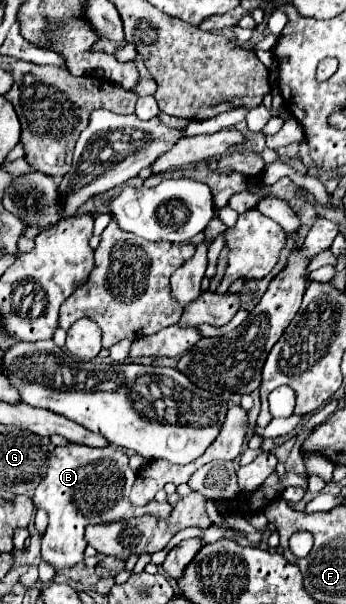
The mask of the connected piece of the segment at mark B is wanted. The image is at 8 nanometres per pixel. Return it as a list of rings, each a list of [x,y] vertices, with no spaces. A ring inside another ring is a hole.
[[[81,444],[57,446],[49,458],[47,474],[37,486],[35,506],[45,508],[49,526],[41,538],[41,558],[47,560],[57,572],[71,568],[83,560],[87,546],[85,528],[99,522],[127,520],[143,514],[167,518],[171,506],[167,502],[149,502],[149,506],[133,506],[129,500],[135,474],[129,468],[129,456],[117,448],[91,448]]]

